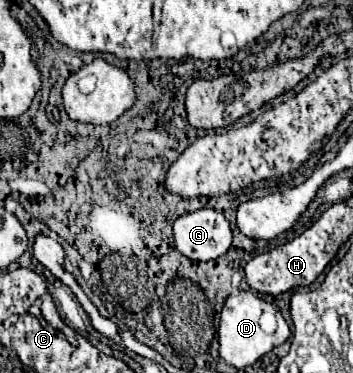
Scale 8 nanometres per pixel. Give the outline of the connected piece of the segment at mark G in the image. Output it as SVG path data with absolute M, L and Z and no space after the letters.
M213 208L179 216L173 236L175 248L191 260L215 260L229 250L233 240L229 222Z

